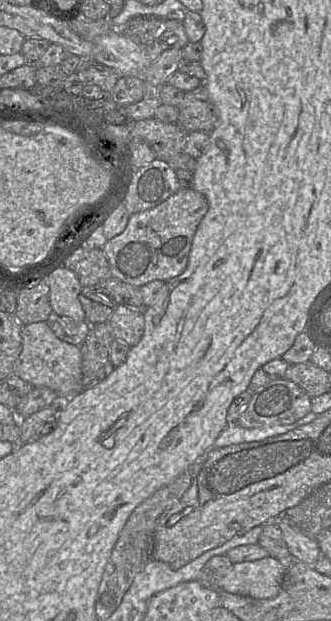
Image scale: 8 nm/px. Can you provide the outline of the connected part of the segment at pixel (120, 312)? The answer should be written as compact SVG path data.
M118 304L108 323L114 338L133 347L144 334L144 310Z

